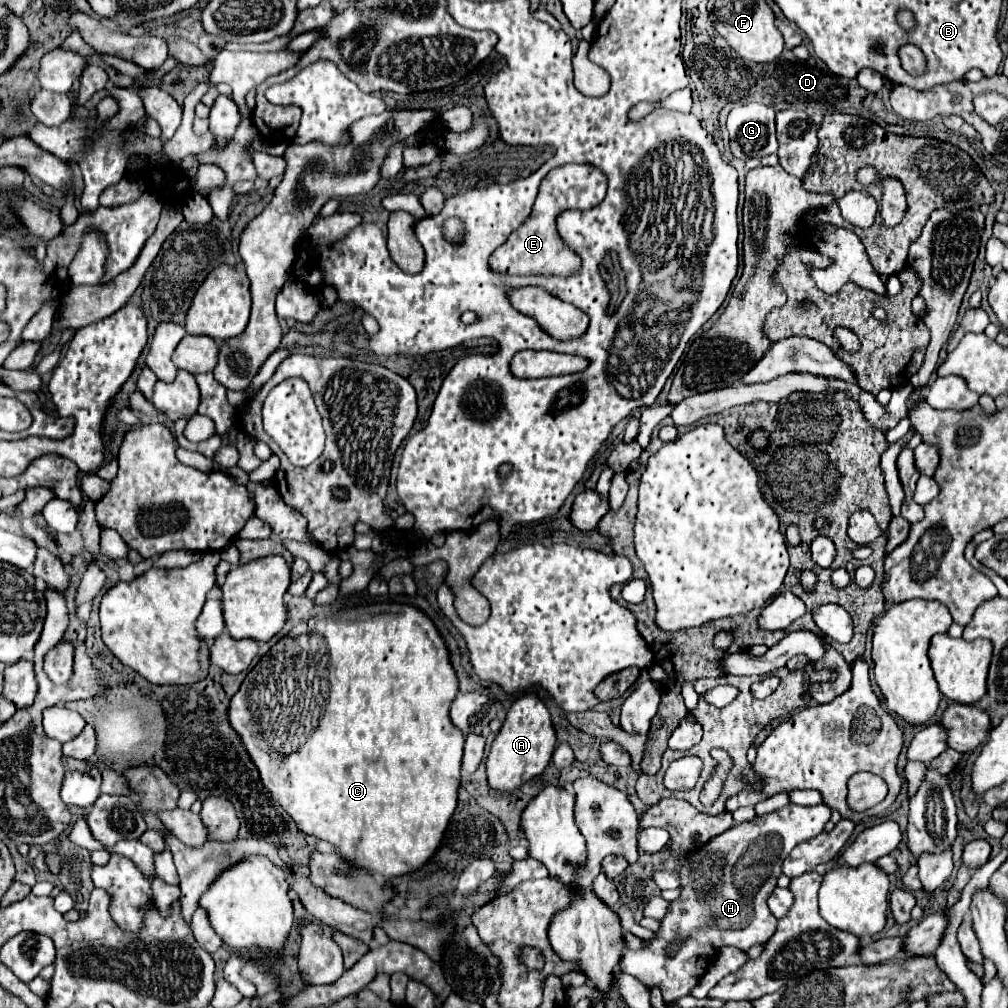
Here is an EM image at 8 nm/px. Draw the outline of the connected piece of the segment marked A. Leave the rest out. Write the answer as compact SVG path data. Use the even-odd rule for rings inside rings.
M533 691L517 697L511 709L507 711L507 719L503 721L499 735L493 739L493 745L487 755L487 779L491 789L513 791L529 779L541 775L551 761L555 745L557 737L545 703Z

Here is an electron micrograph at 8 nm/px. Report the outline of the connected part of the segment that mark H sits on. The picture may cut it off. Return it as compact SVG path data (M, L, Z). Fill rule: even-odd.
M789 803L773 813L755 815L751 821L735 823L725 833L713 837L699 849L691 851L691 855L687 853L685 857L681 857L681 895L675 901L671 901L667 915L661 919L661 925L655 931L655 937L647 939L645 947L635 951L623 951L619 959L619 971L634 976L647 987L659 987L665 1003L669 1003L673 999L689 995L689 991L701 981L701 977L709 969L709 961L721 947L731 945L741 951L749 951L753 945L765 943L777 929L777 919L771 915L767 907L767 897L777 885L783 859L795 845L819 835L829 817L831 809L823 803L813 807L799 807Z

